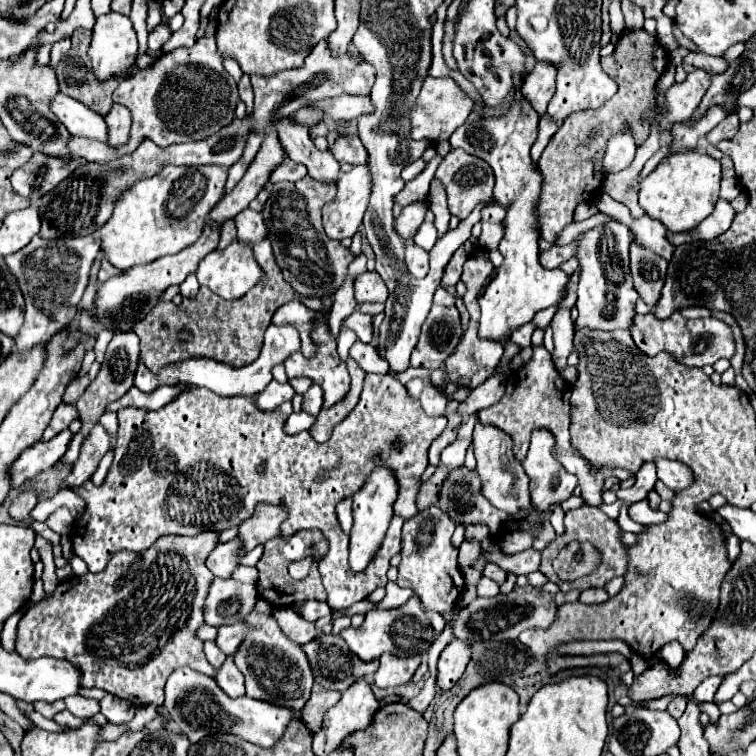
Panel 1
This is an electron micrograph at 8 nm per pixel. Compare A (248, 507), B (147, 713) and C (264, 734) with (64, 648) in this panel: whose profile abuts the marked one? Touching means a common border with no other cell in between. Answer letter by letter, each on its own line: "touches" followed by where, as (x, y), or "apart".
A: touches (151, 545)
B: touches (147, 704)
C: touches (175, 670)

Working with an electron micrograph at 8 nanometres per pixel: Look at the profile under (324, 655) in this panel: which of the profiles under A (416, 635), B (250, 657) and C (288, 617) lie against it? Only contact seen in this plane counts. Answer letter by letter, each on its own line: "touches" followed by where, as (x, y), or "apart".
A: touches (355, 653)
B: touches (309, 663)
C: touches (311, 641)

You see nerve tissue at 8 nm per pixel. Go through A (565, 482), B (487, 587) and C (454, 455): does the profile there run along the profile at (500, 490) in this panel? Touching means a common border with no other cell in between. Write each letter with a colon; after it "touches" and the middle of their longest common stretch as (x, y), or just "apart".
A: touches (528, 483)
B: apart
C: touches (473, 430)

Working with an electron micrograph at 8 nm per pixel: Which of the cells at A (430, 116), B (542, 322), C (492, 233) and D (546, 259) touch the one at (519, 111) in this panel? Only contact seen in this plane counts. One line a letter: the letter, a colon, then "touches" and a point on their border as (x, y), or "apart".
A: touches (462, 123)
B: touches (543, 309)
C: touches (503, 234)
D: touches (543, 266)

